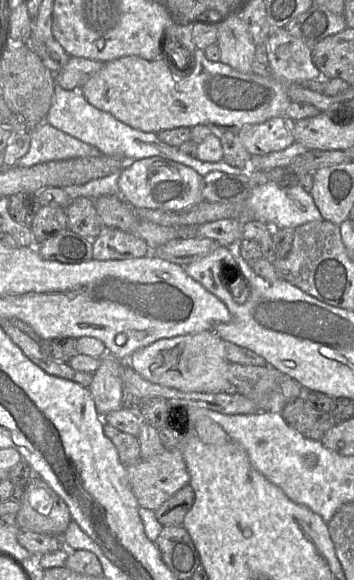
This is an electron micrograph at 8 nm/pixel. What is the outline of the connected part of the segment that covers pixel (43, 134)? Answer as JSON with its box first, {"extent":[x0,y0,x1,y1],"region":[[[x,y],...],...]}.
{"extent":[17,122,102,167],"region":[[[47,122],[36,127],[30,129],[30,147],[17,162],[20,167],[102,154],[96,147],[80,141]]]}

